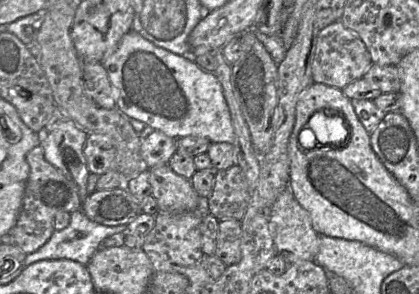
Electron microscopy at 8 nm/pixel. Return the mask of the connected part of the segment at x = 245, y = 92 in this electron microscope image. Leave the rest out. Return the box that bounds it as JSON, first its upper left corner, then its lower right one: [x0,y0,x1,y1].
[231,29,278,156]

